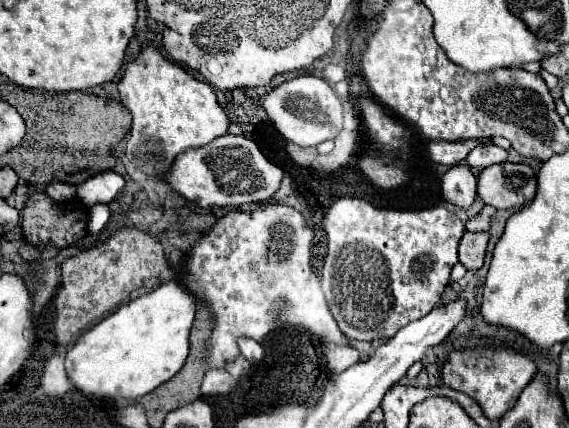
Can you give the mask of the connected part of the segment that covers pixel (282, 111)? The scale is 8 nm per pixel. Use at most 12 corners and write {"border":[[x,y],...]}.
{"border":[[314,75],[262,97],[276,131],[300,147],[334,139],[342,103]]}

